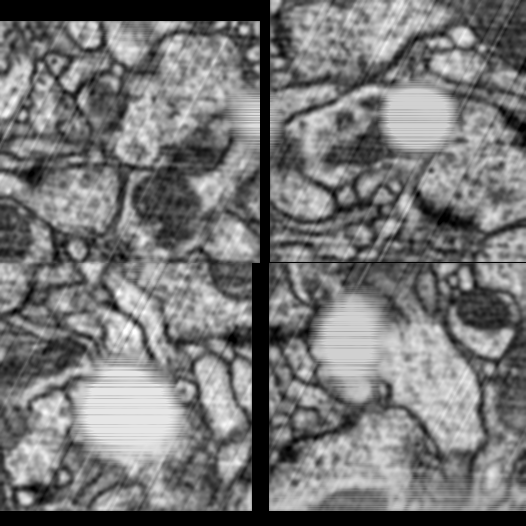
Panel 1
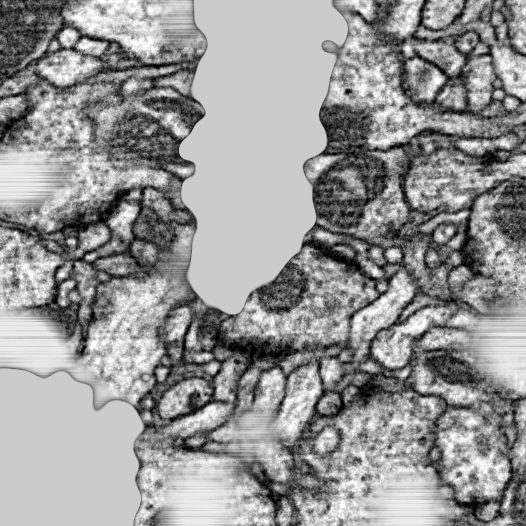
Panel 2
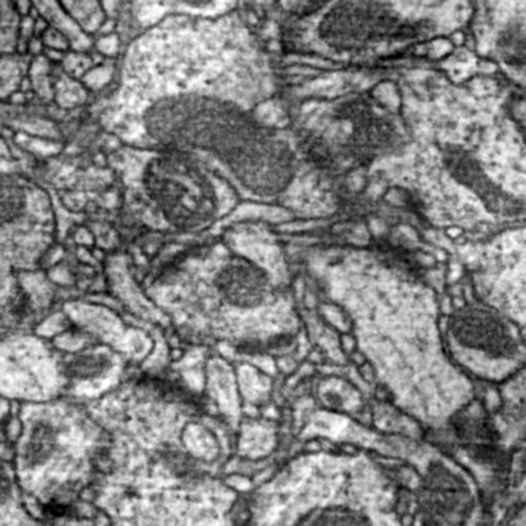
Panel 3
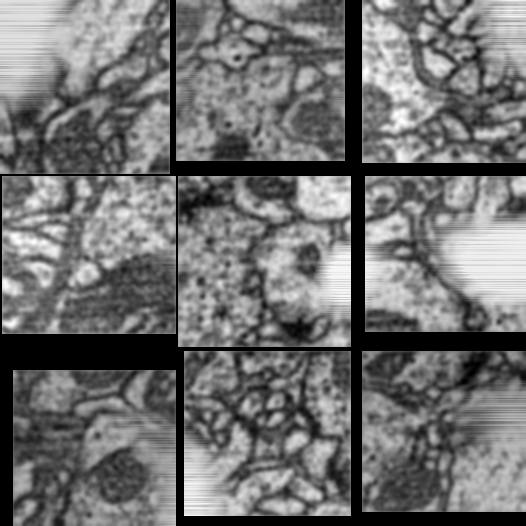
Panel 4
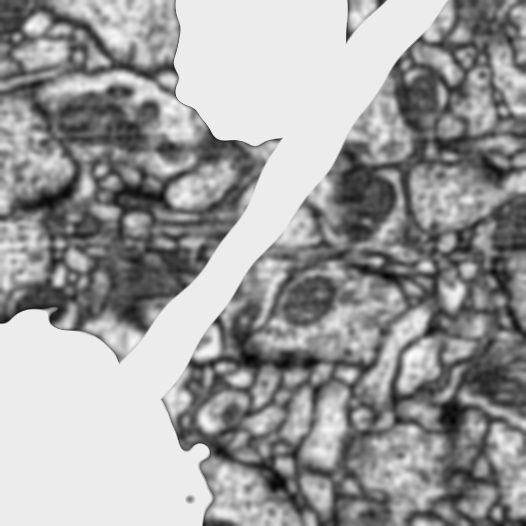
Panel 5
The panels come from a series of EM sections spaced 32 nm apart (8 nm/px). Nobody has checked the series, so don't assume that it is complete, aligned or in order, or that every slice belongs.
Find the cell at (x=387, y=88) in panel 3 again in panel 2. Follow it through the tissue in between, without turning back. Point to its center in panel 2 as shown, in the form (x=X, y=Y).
(x=133, y=86)

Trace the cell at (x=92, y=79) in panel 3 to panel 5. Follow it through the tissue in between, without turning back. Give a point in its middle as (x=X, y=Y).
(x=425, y=94)

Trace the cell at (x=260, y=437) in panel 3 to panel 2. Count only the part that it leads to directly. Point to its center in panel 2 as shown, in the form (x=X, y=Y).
(x=277, y=461)

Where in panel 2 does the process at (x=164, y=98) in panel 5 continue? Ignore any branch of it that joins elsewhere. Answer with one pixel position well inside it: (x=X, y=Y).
(x=163, y=128)

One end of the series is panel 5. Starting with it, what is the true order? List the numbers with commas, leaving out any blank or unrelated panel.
5, 1, 2, 4, 3

